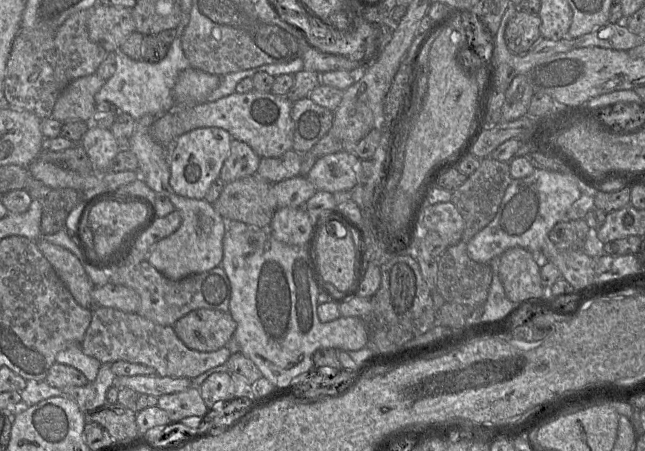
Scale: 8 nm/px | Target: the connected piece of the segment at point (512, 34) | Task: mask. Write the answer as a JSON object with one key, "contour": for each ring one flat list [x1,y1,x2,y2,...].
{"contour":[[517,10,509,19,504,38,507,48,514,54,526,54,541,38,541,19,539,15,532,15]]}

